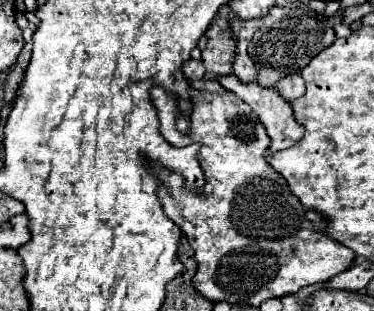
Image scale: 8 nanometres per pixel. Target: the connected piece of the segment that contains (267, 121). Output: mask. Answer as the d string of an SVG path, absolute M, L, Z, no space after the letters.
M235 75L221 77L219 83L241 97L265 125L267 135L271 137L269 153L277 153L281 149L291 147L305 135L305 127L301 127L295 117L291 103L287 103L277 89L265 89L257 83L241 83Z

